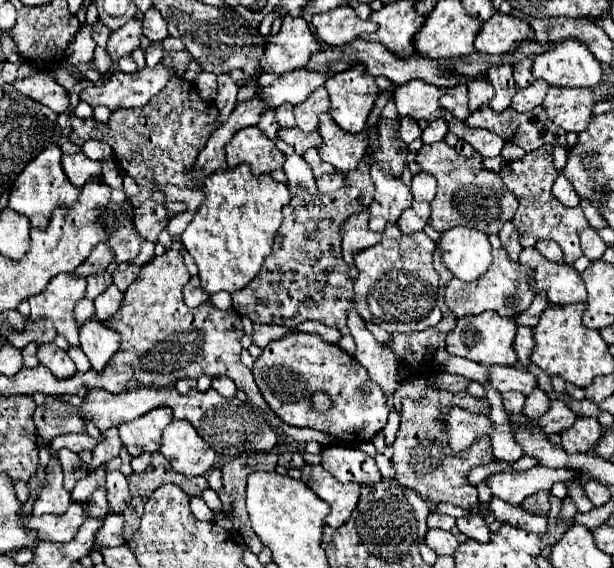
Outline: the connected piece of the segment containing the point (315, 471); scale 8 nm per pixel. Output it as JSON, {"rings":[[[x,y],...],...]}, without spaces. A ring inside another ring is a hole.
{"rings":[[[304,465],[302,481],[332,507],[330,515],[326,517],[326,523],[330,527],[340,527],[350,519],[360,499],[358,483],[340,483],[336,477],[324,471],[322,465]]]}

